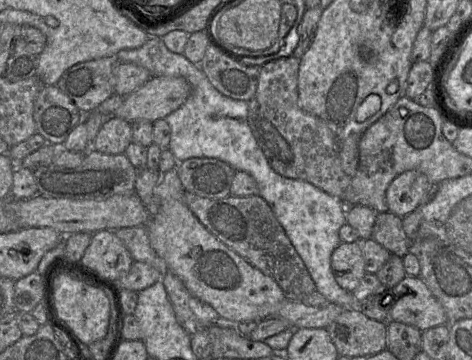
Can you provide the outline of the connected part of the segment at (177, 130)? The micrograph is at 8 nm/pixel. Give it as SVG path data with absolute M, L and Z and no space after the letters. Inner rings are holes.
M149 34L149 40L140 48L124 49L115 56L116 62L133 63L147 69L153 77L183 77L191 85L191 94L185 103L164 119L170 126L171 137L168 149L176 162L183 162L190 158L215 158L228 163L236 171L249 173L257 182L259 194L272 208L277 220L283 227L296 252L304 262L316 290L329 303L339 305L344 309L358 308L358 302L351 292L341 288L331 270L331 255L341 243L339 230L346 223L345 204L338 197L329 195L311 183L284 177L275 172L269 165L265 155L259 147L248 123L248 101L237 100L223 95L208 80L199 65L191 63L183 54L171 52L162 39Z

